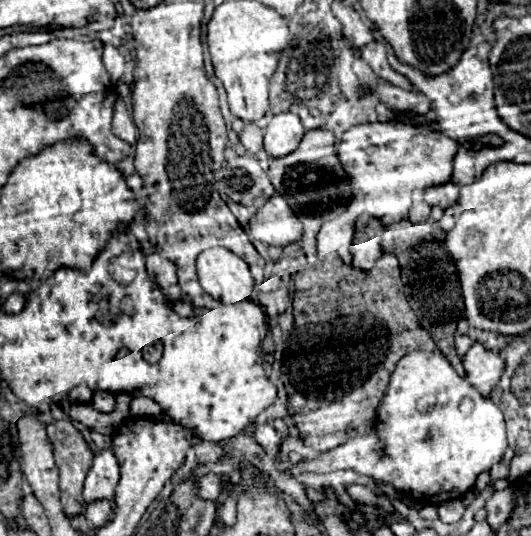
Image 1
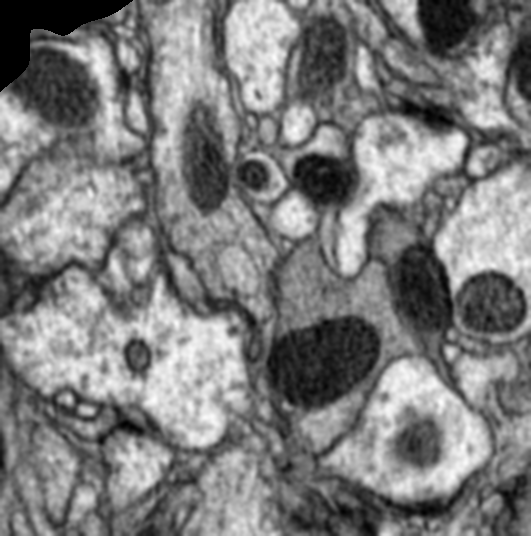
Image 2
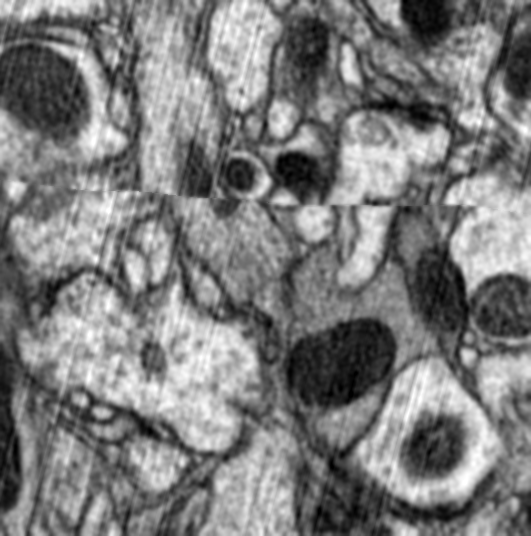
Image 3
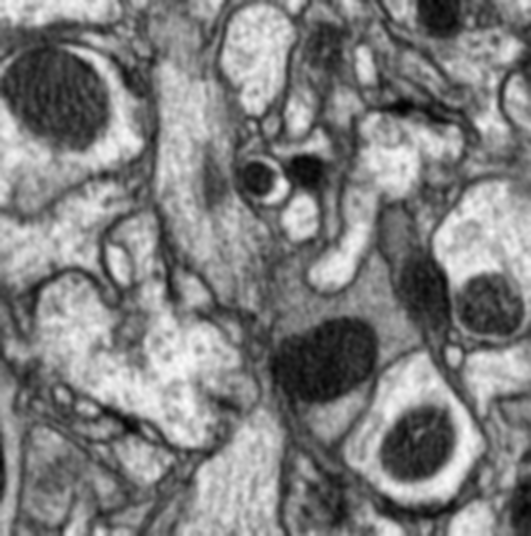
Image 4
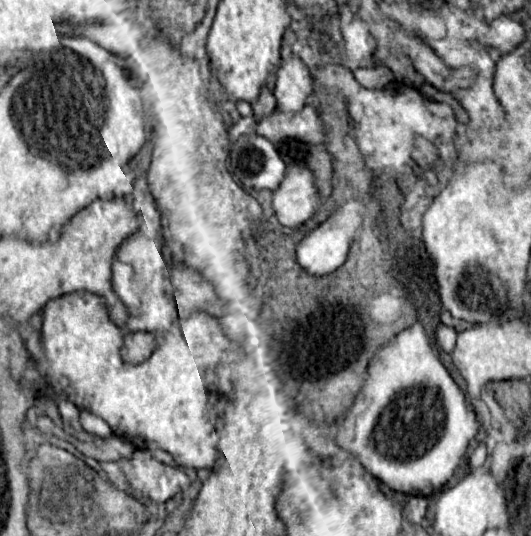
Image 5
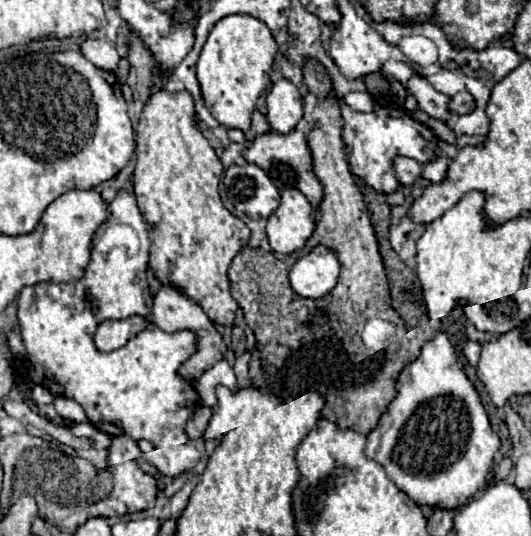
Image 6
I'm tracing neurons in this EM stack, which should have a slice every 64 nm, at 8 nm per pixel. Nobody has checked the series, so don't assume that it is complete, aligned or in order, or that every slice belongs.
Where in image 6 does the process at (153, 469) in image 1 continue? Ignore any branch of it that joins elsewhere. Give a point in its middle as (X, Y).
(171, 458)

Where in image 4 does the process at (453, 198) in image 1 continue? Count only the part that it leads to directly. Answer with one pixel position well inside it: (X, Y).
(438, 178)

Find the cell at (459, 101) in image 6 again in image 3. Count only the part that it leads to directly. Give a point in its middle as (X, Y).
(433, 96)

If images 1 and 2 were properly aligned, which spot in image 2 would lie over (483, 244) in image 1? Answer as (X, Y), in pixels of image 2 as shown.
(469, 251)

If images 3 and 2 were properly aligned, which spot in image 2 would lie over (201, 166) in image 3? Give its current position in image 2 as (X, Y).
(217, 168)

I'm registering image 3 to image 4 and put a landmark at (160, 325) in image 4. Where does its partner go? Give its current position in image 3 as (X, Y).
(176, 327)

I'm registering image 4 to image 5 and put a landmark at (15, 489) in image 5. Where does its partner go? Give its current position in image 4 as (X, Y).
(7, 470)

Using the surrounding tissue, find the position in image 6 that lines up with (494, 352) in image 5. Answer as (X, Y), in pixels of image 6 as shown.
(518, 365)

